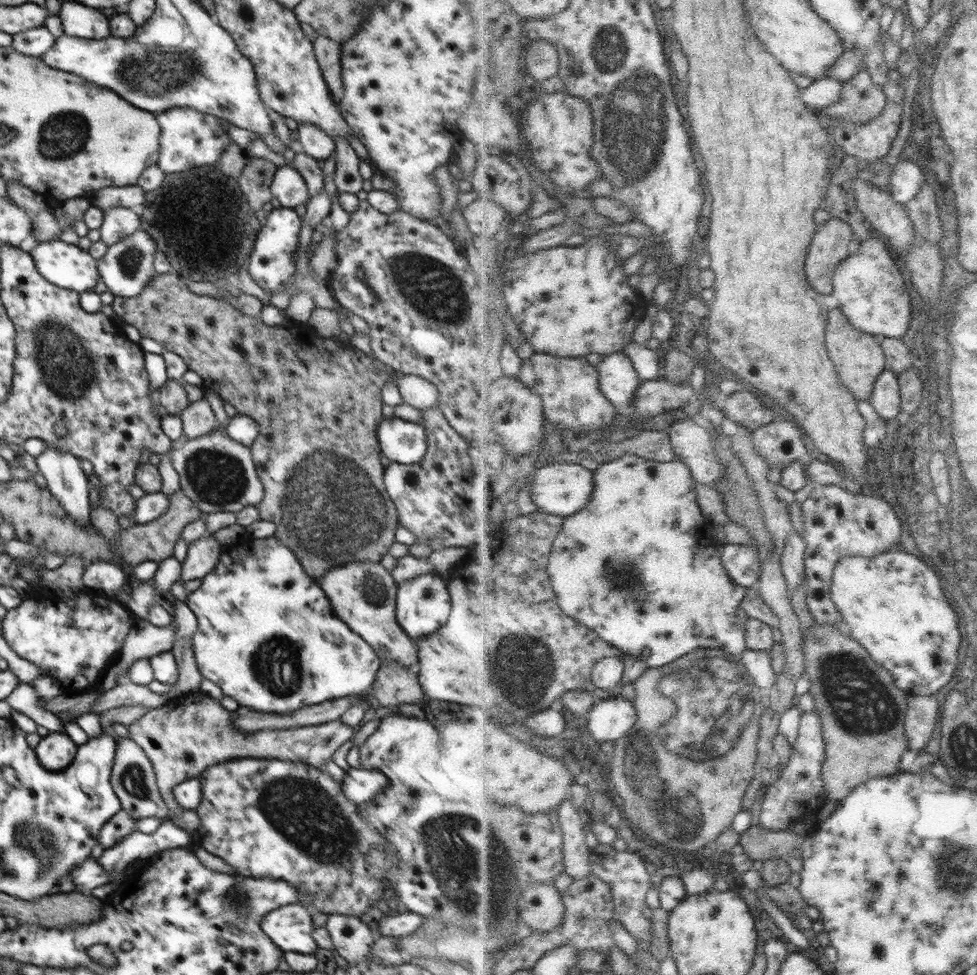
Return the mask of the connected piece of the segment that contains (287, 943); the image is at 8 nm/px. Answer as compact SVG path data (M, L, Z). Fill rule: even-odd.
M285 904L261 920L264 934L284 952L312 954L316 948L311 914L304 904Z

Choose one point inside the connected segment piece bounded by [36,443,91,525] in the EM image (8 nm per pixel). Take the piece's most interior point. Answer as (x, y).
(65, 480)

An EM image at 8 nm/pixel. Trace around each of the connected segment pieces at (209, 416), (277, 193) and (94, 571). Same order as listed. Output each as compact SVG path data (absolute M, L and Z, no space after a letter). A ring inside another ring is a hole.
M205 399L190 403L179 415L183 422L183 434L188 439L204 436L218 425L214 412Z
M293 166L277 169L270 185L270 192L281 206L286 208L295 209L296 206L310 200L305 180Z
M110 561L88 562L82 575L83 586L111 597L126 588L127 580L128 574L122 570L122 566Z

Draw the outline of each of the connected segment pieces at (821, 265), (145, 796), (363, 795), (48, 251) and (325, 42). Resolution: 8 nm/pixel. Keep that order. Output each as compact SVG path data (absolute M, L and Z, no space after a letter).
M833 217L820 227L810 250L810 260L807 260L810 282L818 292L834 292L836 270L850 256L854 234L852 226L840 217Z
M130 737L117 740L117 752L111 770L110 782L124 812L130 812L134 820L142 818L160 818L161 821L166 821L170 810L164 799L161 797L155 770L153 769L150 759L142 750L139 744L136 744Z
M350 767L341 783L348 800L364 806L387 785L387 778L382 772Z
M60 238L39 242L29 253L37 271L60 288L78 293L93 291L101 278L97 260L88 251Z
M319 34L313 40L313 49L321 68L324 80L328 85L333 103L343 99L343 84L341 79L341 45L329 37Z

